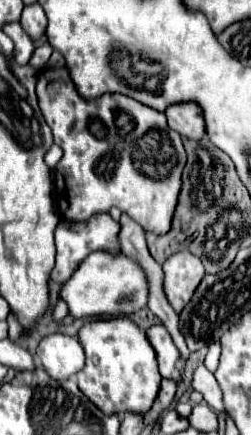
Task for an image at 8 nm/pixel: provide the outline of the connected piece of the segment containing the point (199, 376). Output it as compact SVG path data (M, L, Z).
M198 366L192 378L192 388L204 396L204 402L214 410L214 412L224 412L222 404L222 390L214 378L214 374L206 366Z

